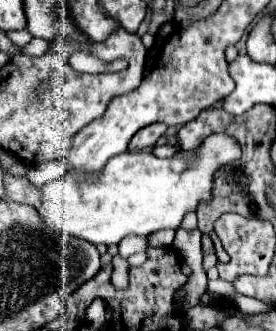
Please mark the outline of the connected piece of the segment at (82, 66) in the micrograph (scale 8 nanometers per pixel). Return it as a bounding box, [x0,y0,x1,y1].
[69,52,127,74]

